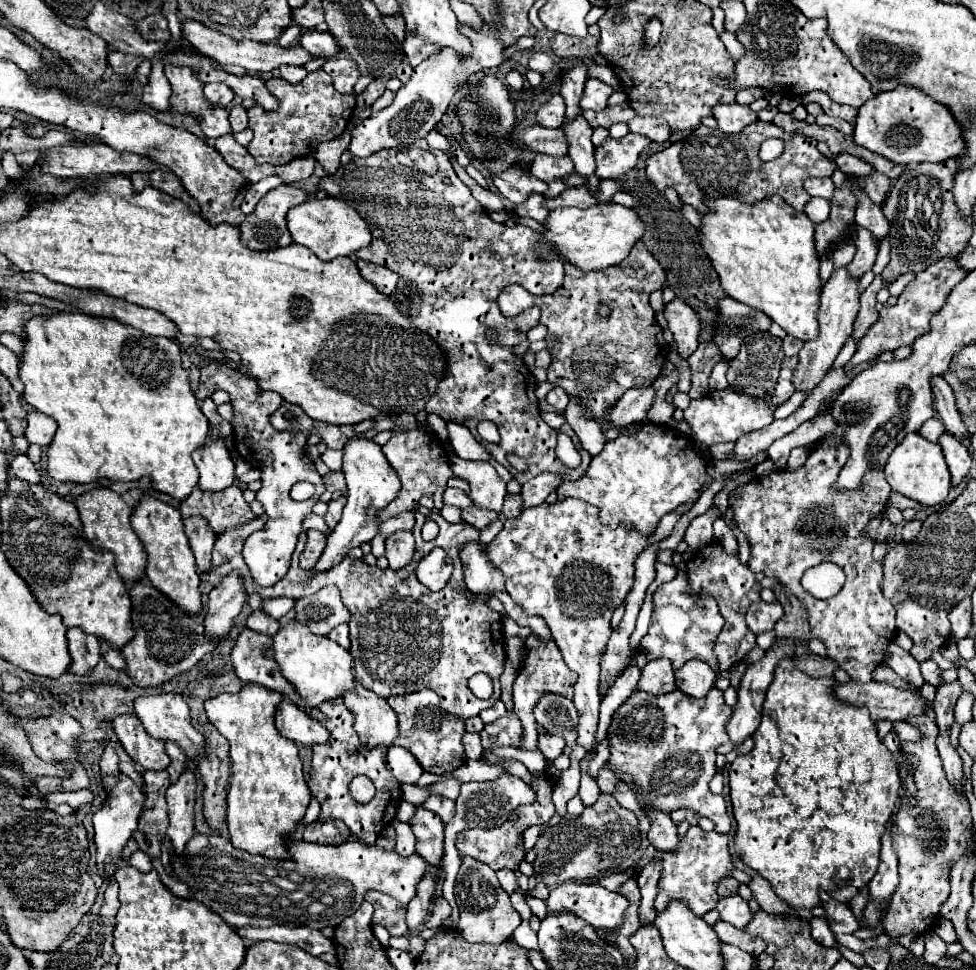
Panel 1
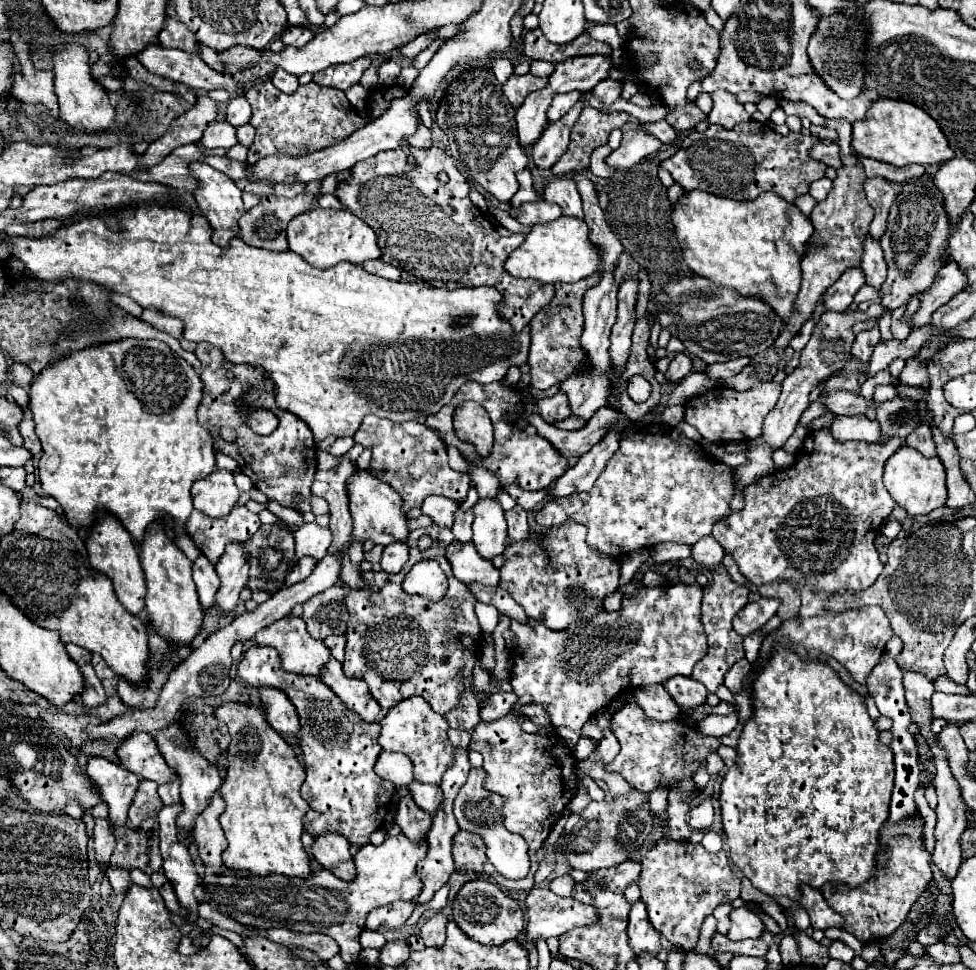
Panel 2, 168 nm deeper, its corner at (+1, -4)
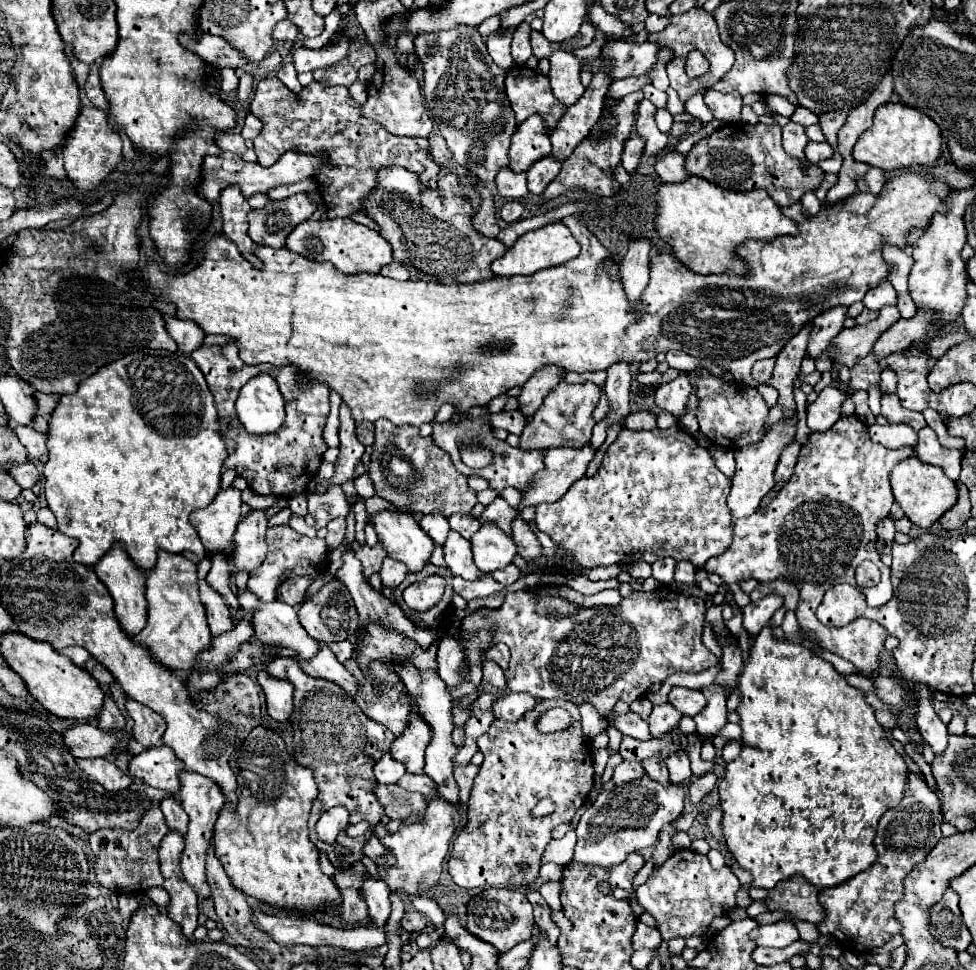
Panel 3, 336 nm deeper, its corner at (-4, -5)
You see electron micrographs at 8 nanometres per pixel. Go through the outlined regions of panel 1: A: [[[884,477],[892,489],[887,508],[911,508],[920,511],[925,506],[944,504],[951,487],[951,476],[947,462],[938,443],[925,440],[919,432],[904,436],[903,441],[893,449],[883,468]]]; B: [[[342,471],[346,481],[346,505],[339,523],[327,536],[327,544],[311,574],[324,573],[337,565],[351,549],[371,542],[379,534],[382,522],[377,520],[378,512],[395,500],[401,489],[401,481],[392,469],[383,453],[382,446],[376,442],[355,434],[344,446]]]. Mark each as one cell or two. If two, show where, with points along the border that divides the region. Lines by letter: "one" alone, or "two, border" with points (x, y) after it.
A: two, border (892, 492), (896, 491), (903, 494), (923, 506)
B: one

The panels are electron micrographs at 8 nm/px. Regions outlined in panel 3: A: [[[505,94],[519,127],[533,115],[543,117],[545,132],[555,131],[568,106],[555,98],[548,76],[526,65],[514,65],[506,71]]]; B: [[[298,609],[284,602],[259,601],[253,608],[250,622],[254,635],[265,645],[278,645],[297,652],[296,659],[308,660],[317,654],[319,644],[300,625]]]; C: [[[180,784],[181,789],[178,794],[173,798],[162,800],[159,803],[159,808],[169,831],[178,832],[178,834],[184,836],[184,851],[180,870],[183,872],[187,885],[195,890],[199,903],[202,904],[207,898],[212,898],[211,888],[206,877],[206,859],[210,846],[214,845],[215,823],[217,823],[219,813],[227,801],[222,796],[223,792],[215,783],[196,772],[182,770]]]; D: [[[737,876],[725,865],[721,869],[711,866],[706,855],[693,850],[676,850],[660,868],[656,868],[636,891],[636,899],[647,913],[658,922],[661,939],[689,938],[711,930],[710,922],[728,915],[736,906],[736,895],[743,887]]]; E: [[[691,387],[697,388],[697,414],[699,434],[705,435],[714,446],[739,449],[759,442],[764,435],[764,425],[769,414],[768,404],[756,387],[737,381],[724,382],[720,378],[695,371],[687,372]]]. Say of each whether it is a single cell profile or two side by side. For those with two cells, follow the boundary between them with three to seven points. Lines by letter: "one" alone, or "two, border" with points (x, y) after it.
A: one
B: one
C: two, border (175, 797), (187, 816), (187, 831), (184, 836)
D: one
E: one

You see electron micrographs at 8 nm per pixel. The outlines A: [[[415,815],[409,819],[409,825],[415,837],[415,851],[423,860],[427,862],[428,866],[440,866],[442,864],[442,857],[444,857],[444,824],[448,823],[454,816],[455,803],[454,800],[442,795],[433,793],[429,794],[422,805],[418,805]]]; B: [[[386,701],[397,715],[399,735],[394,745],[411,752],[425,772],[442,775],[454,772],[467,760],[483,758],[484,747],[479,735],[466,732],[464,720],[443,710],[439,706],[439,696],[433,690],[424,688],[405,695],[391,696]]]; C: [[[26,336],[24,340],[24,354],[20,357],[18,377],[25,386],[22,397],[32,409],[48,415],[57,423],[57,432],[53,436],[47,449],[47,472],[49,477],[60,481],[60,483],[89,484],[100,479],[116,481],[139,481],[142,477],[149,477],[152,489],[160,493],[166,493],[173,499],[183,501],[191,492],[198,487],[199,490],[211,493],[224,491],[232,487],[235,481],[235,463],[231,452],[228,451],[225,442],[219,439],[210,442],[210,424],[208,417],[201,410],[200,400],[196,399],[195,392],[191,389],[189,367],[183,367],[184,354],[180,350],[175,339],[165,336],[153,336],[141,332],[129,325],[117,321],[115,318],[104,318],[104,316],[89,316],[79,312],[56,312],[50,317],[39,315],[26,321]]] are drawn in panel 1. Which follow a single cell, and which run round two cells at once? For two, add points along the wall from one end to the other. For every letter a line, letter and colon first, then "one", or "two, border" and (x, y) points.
A: two, border (422, 805), (424, 808), (434, 812), (443, 824)
B: two, border (465, 731), (461, 737), (461, 744), (468, 759)
C: two, border (208, 441), (191, 455), (197, 470), (197, 486)

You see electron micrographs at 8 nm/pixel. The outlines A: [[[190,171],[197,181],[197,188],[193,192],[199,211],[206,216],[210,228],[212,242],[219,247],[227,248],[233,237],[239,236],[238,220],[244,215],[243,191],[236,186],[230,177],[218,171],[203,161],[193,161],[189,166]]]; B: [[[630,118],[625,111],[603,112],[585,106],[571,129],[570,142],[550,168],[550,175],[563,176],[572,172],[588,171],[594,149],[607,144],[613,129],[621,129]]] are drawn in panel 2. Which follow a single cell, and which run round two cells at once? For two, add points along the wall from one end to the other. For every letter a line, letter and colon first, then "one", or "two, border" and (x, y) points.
A: one
B: one

